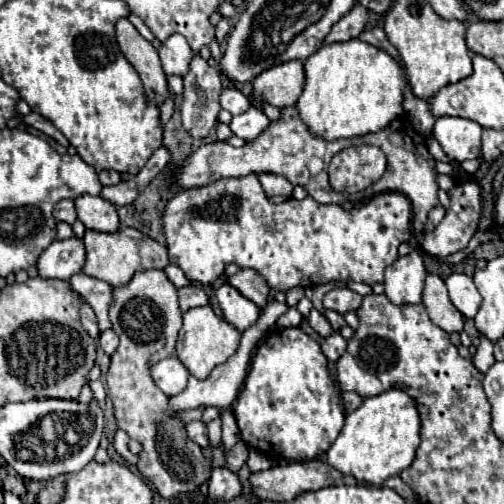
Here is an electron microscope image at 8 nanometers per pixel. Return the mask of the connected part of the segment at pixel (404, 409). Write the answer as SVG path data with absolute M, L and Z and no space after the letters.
M390 388L378 396L366 398L358 410L346 414L336 442L326 452L326 462L342 474L352 474L358 480L380 484L408 468L418 446L420 414L416 410L416 400L400 388Z

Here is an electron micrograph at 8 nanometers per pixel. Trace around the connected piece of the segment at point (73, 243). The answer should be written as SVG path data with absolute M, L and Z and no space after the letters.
M72 236L66 240L54 240L38 258L38 274L42 278L68 280L84 268L84 262L86 250L80 238Z

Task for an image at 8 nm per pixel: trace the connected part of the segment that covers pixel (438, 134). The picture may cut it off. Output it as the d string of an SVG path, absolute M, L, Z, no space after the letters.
M438 118L432 130L434 138L440 142L448 158L458 162L480 156L480 136L482 126L468 118Z

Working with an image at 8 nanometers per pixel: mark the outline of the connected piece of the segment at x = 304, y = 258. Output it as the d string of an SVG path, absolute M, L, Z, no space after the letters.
M256 174L240 178L220 178L212 184L180 190L164 208L164 236L170 262L180 266L192 284L212 284L224 274L228 264L254 268L274 292L288 292L294 286L314 286L338 280L376 284L384 280L384 270L398 258L398 246L412 236L412 208L404 194L382 192L364 204L342 210L338 204L320 204L314 198L272 204L264 194Z

